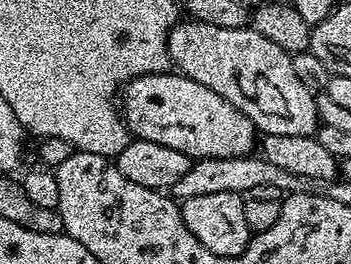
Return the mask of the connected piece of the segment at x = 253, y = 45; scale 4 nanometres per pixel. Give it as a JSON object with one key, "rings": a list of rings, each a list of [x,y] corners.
{"rings":[[[179,21],[170,28],[170,34],[166,37],[166,51],[177,74],[200,81],[200,85],[212,89],[212,93],[220,93],[224,101],[232,101],[232,105],[236,105],[236,109],[240,109],[240,113],[244,113],[244,117],[248,117],[248,121],[252,121],[262,135],[296,137],[317,132],[320,120],[315,92],[308,90],[296,77],[291,55],[280,49],[280,45],[268,41],[268,37],[260,37],[253,26],[219,29],[216,25],[204,25],[197,21]]]}

